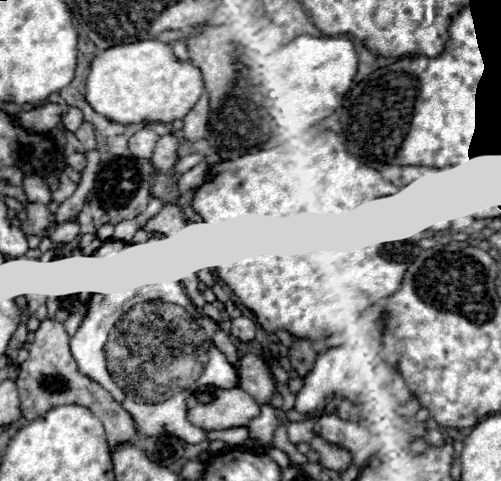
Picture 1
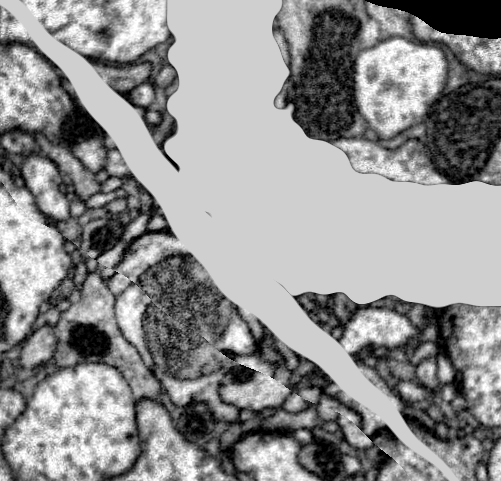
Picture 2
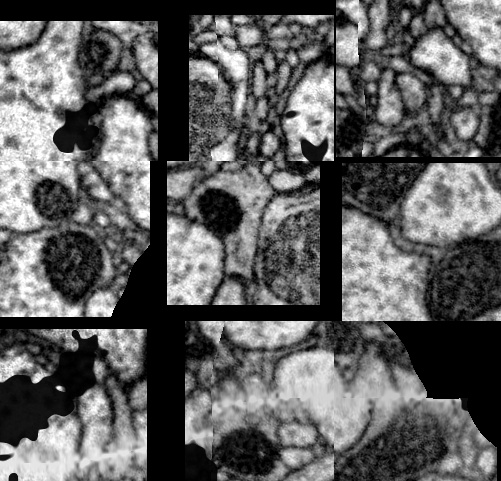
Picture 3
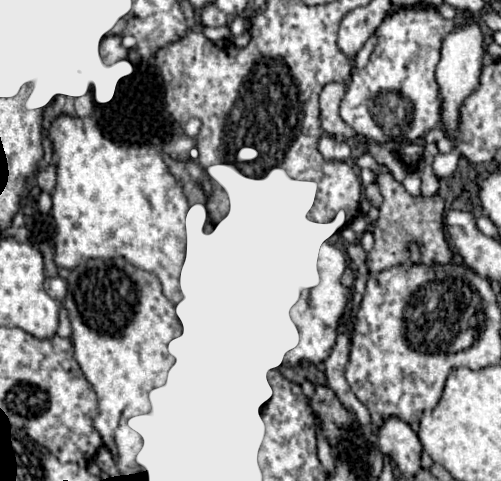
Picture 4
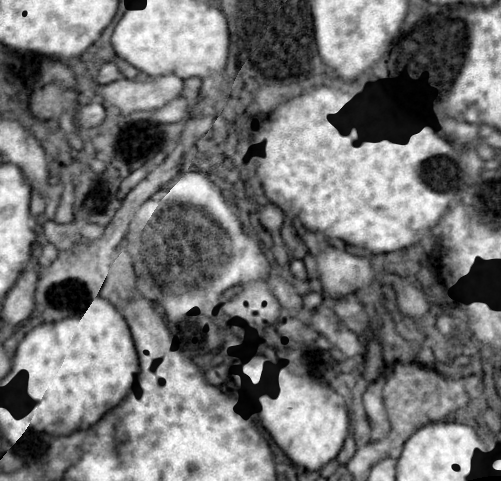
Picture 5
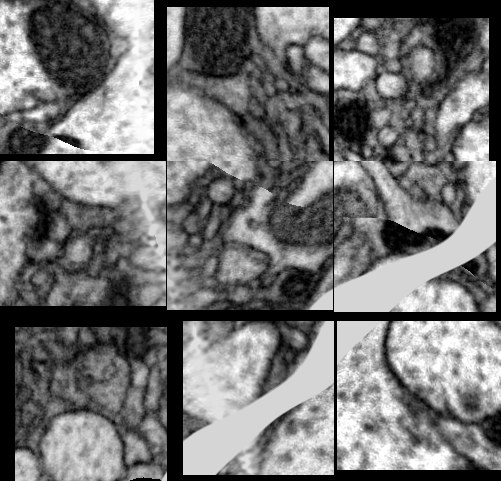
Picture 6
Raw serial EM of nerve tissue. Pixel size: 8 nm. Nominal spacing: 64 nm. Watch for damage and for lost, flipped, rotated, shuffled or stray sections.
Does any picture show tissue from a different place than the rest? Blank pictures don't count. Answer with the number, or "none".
4

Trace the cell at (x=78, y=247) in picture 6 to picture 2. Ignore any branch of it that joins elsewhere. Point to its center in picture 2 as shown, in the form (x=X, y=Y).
(x=427, y=372)

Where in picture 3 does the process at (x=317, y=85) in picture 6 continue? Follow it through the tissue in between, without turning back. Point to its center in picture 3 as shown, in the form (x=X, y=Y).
(x=295, y=459)

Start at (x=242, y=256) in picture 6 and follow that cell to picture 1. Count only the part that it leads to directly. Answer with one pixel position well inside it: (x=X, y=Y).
(x=210, y=408)

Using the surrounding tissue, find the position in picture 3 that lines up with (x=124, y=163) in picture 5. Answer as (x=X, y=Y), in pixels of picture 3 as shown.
(x=220, y=458)

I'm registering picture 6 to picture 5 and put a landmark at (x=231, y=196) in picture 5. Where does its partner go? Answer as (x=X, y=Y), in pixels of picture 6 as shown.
(x=293, y=183)

